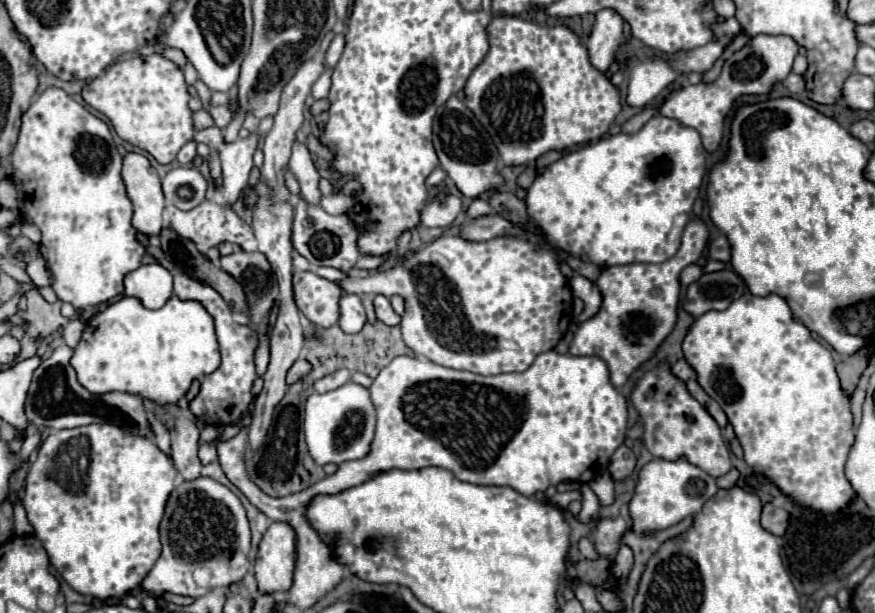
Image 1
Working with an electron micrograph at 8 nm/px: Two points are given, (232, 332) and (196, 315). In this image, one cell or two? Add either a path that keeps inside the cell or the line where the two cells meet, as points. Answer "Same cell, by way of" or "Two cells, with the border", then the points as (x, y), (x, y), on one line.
Two cells, with the border (173, 294), (176, 294), (183, 300), (193, 299), (200, 301), (206, 308), (206, 311), (214, 318), (215, 332), (221, 353), (221, 363), (217, 369)

